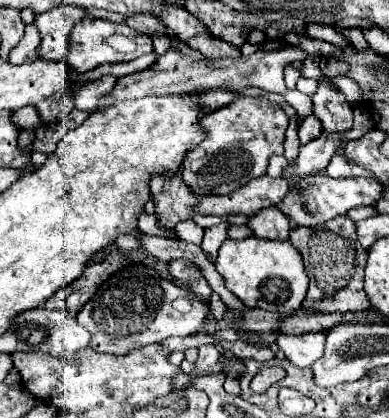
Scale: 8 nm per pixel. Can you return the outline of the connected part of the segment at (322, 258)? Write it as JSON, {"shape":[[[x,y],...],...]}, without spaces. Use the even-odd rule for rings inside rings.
{"shape":[[[347,216],[333,218],[317,228],[293,228],[289,242],[299,250],[303,256],[303,266],[309,276],[309,292],[303,302],[309,310],[315,312],[361,312],[369,310],[369,298],[363,290],[363,272],[367,264],[367,250],[361,248],[355,222]]]}

